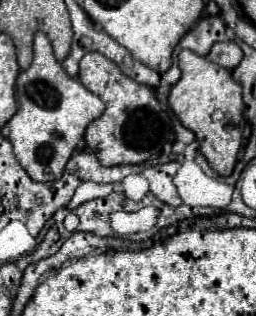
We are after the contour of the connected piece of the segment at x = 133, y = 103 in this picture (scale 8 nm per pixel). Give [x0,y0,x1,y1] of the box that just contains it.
[80,52,172,166]

